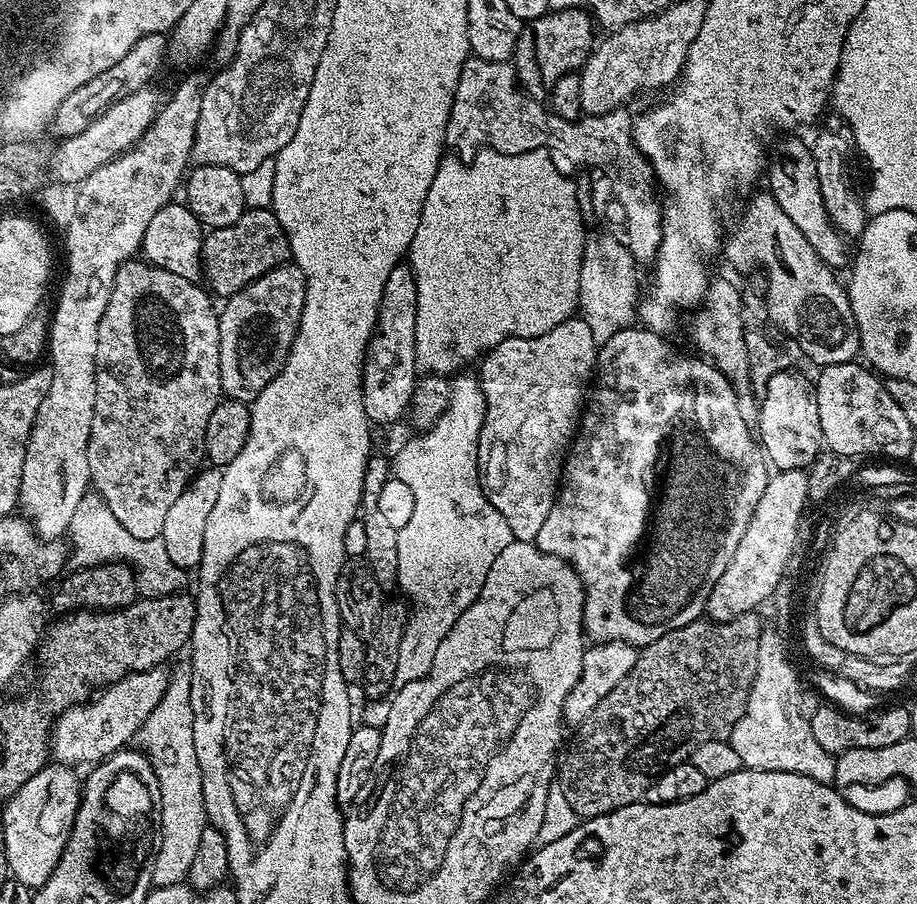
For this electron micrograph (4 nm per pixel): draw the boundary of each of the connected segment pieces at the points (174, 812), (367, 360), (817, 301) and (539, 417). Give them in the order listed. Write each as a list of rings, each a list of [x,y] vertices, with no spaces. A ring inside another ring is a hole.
[[[173,679],[164,691],[162,702],[154,706],[152,720],[172,720],[168,728],[160,732],[160,744],[146,748],[146,755],[152,762],[160,787],[160,818],[158,821],[158,856],[168,864],[190,865],[202,838],[202,830],[209,823],[208,811],[204,808],[202,774],[194,750],[192,727],[192,682],[191,679]]]
[[[402,262],[390,272],[386,280],[382,302],[376,319],[376,329],[368,343],[368,352],[364,355],[364,409],[373,425],[391,426],[405,419],[409,411],[412,396],[416,393],[418,369],[416,367],[416,283],[411,267]]]
[[[761,190],[761,192],[758,193],[757,196],[745,206],[744,213],[740,216],[740,225],[738,225],[737,228],[729,234],[729,236],[727,233],[726,239],[723,241],[722,256],[723,252],[725,258],[728,259],[729,262],[736,268],[752,268],[755,264],[757,264],[757,266],[764,271],[764,280],[768,283],[768,285],[764,288],[764,300],[768,303],[768,316],[773,320],[771,323],[775,325],[775,327],[779,329],[783,335],[790,337],[794,342],[798,342],[801,353],[803,353],[807,359],[809,356],[809,358],[816,363],[816,366],[823,366],[825,364],[850,364],[861,355],[860,335],[856,329],[856,319],[854,318],[852,307],[848,301],[847,287],[845,287],[841,281],[839,284],[839,282],[836,281],[837,273],[833,271],[833,269],[829,268],[828,265],[824,264],[822,262],[822,258],[818,258],[818,254],[814,254],[814,246],[810,246],[810,242],[806,242],[806,237],[802,235],[802,230],[798,230],[798,226],[794,226],[793,220],[791,220],[790,217],[783,212],[782,206],[778,206],[778,202],[774,202],[771,192]]]
[[[573,318],[562,322],[558,326],[554,326],[554,330],[550,330],[546,334],[538,334],[534,338],[510,338],[487,353],[479,365],[481,368],[480,372],[478,371],[478,379],[488,407],[488,412],[484,416],[482,434],[478,442],[480,485],[484,488],[484,493],[490,502],[490,506],[494,506],[494,510],[498,510],[498,514],[502,514],[504,524],[510,526],[510,534],[513,540],[521,540],[529,545],[535,542],[538,538],[538,530],[542,530],[542,525],[546,523],[546,514],[550,514],[550,510],[554,506],[556,494],[560,490],[560,478],[564,474],[564,461],[568,459],[568,450],[571,448],[572,441],[578,431],[582,409],[586,403],[586,393],[589,391],[590,381],[594,376],[597,351],[597,342],[594,340],[594,335],[591,334],[587,323],[584,319]]]

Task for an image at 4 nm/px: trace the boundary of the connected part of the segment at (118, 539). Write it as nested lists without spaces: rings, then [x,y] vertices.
[[[90,490],[82,496],[70,518],[70,526],[67,531],[69,542],[68,564],[71,569],[83,570],[95,568],[106,563],[133,564],[136,571],[136,582],[146,596],[159,595],[173,569],[167,553],[165,540],[161,536],[152,539],[136,538],[130,530],[126,530],[122,522],[114,517],[110,508],[106,506],[105,499],[95,490]]]

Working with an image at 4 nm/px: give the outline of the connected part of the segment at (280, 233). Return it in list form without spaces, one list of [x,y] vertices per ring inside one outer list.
[[[271,207],[248,208],[238,222],[225,228],[213,228],[206,236],[206,256],[212,259],[212,268],[216,271],[215,295],[220,298],[232,296],[238,289],[262,278],[264,272],[289,263],[291,254],[286,234]]]

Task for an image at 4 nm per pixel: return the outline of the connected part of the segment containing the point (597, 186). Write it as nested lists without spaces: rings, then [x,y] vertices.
[[[470,58],[462,66],[462,74],[458,78],[458,90],[454,94],[454,106],[450,110],[444,142],[451,151],[453,148],[454,151],[461,152],[456,154],[464,158],[471,157],[482,148],[492,148],[502,154],[526,154],[530,150],[542,148],[552,153],[552,161],[556,163],[558,170],[565,174],[572,174],[575,168],[593,168],[596,171],[596,181],[590,185],[592,212],[604,223],[603,231],[621,243],[636,262],[652,262],[655,261],[664,238],[662,204],[661,201],[660,204],[656,201],[656,192],[652,189],[652,166],[640,152],[636,139],[632,137],[633,117],[628,117],[626,113],[627,111],[617,110],[601,116],[567,120],[557,112],[549,110],[541,101],[532,99],[521,89],[515,67],[511,63]]]

